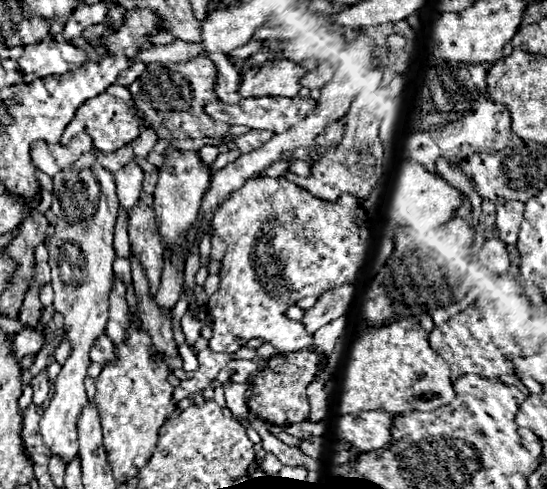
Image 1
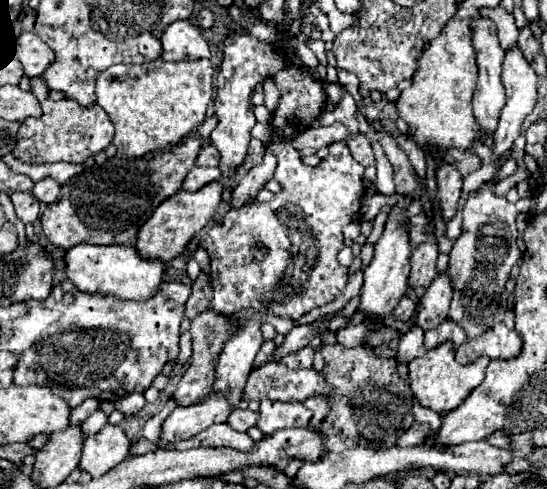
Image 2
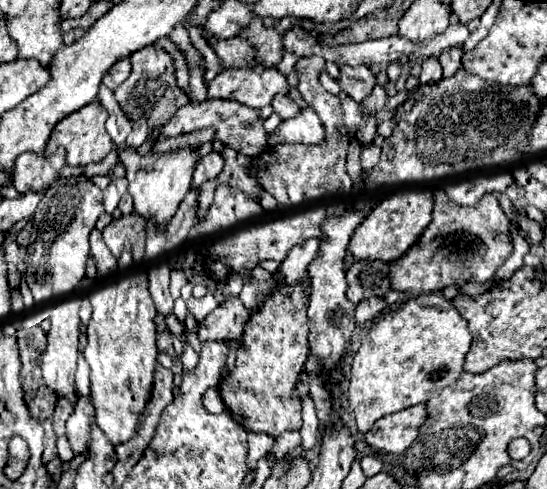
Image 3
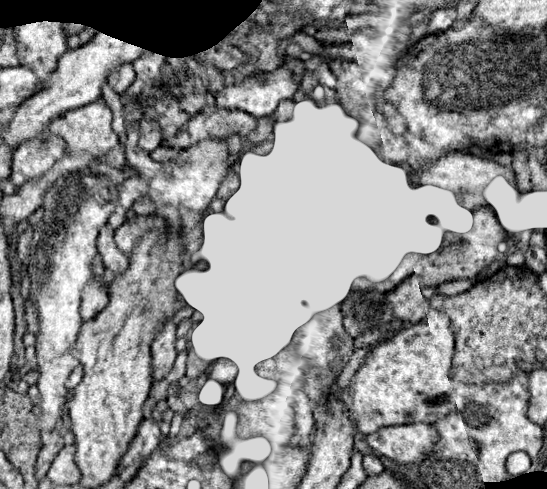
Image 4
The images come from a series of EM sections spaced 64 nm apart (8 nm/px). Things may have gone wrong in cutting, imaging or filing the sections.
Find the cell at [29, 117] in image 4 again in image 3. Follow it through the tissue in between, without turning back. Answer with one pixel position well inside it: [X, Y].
[76, 74]

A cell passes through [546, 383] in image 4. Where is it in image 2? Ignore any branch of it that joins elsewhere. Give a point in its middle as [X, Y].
[36, 55]

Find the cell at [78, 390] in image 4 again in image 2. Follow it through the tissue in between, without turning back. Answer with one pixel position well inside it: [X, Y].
[437, 106]

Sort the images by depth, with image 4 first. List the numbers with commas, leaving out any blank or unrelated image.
4, 3, 1, 2

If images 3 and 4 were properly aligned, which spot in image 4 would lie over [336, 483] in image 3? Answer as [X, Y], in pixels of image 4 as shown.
[333, 477]

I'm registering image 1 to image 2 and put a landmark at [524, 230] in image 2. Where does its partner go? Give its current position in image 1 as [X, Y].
[44, 280]

